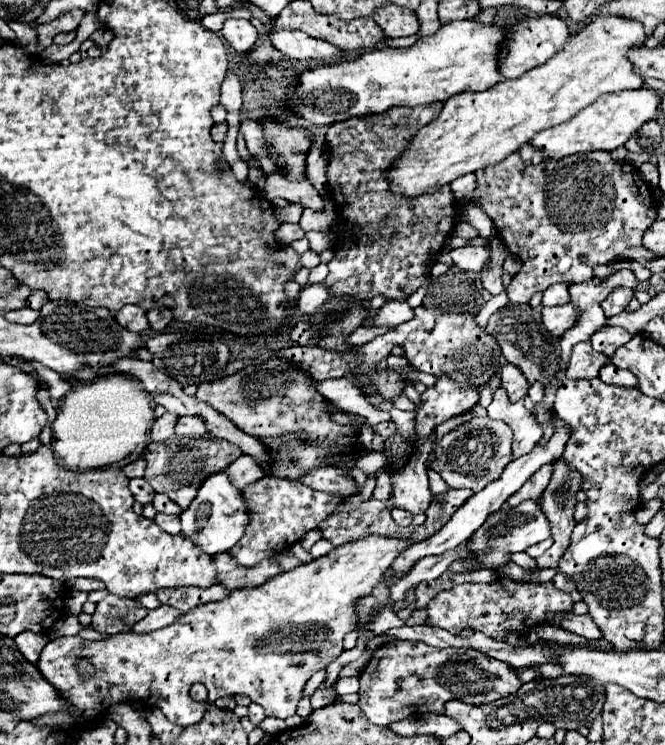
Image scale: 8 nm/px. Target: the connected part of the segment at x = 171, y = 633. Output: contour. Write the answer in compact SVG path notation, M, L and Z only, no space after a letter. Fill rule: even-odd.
M365 537L353 543L333 547L327 555L299 565L291 571L279 573L267 579L263 587L241 587L233 589L221 601L203 603L189 613L183 613L177 623L157 629L145 635L121 633L111 635L103 641L85 641L79 635L57 637L49 641L39 657L39 671L51 685L57 687L61 697L75 705L77 711L57 711L35 719L37 725L59 725L59 727L85 727L87 721L95 721L111 703L129 701L141 703L143 707L157 705L171 723L193 725L197 723L215 699L225 695L247 695L253 703L265 709L267 717L287 719L295 715L295 707L303 697L303 689L313 673L327 669L333 659L343 651L343 637L357 627L357 613L353 603L365 595L371 595L373 587L387 579L387 573L397 559L409 547L409 539L389 539L389 537ZM87 657L95 665L95 677L79 677L75 671L75 659ZM193 683L203 683L209 691L205 703L189 697Z

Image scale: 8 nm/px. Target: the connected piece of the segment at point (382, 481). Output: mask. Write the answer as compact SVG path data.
M383 467L379 471L379 477L377 477L377 487L373 491L373 499L387 501L389 499L389 493L391 493L391 473Z

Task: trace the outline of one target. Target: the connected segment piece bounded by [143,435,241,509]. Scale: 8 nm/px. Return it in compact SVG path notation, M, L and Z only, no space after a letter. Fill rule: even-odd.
M213 435L207 437L169 437L167 441L161 443L151 443L145 449L145 461L147 461L147 469L145 469L145 479L147 483L157 491L157 493L165 493L171 501L175 501L179 507L187 509L189 503L193 501L193 497L197 495L197 489L201 485L201 481L205 477L209 477L211 473L223 471L229 463L233 463L237 457L241 455L241 449L233 443L229 443L227 439L217 439Z

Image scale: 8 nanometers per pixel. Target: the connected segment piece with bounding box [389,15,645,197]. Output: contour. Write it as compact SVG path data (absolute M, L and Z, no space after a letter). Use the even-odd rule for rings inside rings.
M621 15L595 17L583 31L569 37L565 47L545 65L481 93L453 95L445 101L441 115L413 137L403 157L389 169L393 193L407 197L433 193L465 173L499 163L519 151L535 133L571 119L599 95L643 87L643 77L633 71L627 57L631 49L643 45L645 29L637 19L621 19Z

